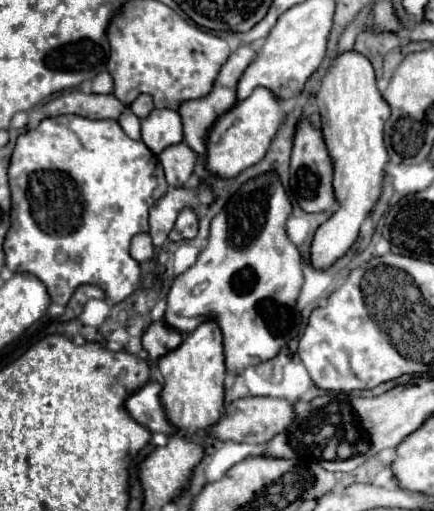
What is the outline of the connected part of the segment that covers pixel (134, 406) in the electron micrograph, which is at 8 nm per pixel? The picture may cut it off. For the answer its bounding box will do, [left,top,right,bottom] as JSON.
[125,381,173,435]

